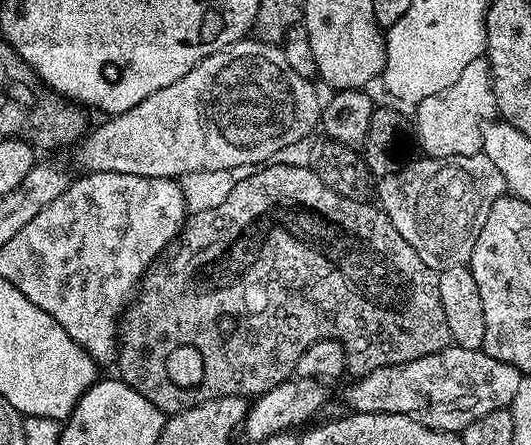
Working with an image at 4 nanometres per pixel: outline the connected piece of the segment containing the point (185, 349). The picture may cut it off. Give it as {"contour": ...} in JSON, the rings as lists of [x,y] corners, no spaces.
{"contour":[[[266,163],[246,175],[246,178],[243,176],[238,180],[236,187],[232,187],[232,195],[228,195],[220,207],[199,209],[187,216],[172,252],[161,263],[147,269],[140,288],[123,309],[118,323],[116,370],[117,376],[128,383],[128,387],[140,391],[148,403],[156,403],[162,413],[169,415],[188,411],[212,399],[253,399],[260,393],[266,393],[297,370],[300,355],[304,355],[304,351],[308,351],[308,347],[317,341],[341,341],[346,348],[349,368],[355,369],[358,375],[380,367],[408,363],[412,359],[432,355],[451,344],[448,319],[444,319],[444,307],[440,303],[439,270],[428,267],[424,259],[416,255],[416,247],[412,247],[412,243],[408,243],[408,239],[404,239],[404,235],[392,227],[392,219],[388,219],[381,207],[369,200],[357,201],[336,195],[336,191],[332,191],[332,187],[328,187],[328,183],[324,183],[324,179],[320,179],[320,175],[316,175],[309,165],[292,167]]]}

